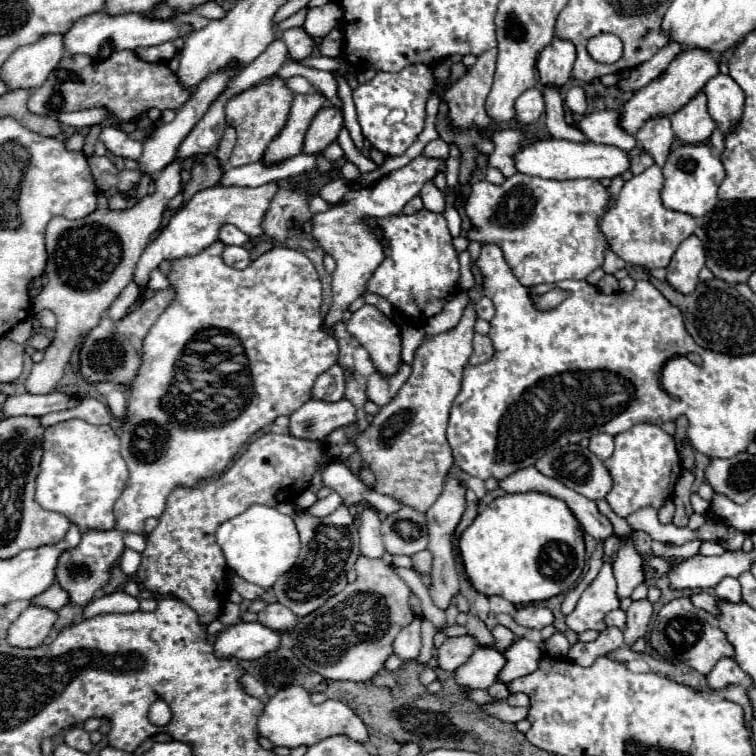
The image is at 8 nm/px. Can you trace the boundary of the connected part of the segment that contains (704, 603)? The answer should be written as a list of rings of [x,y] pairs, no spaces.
[[[700,592],[700,594],[694,594],[690,600],[692,600],[694,606],[698,606],[698,608],[702,608],[702,610],[708,610],[708,612],[714,614],[714,616],[720,616],[718,600],[716,600],[712,594],[708,594],[708,592]]]

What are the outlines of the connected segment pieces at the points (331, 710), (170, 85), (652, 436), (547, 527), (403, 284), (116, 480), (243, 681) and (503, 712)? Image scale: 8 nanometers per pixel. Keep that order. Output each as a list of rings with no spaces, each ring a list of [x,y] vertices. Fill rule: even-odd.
[[[302,686],[282,688],[268,700],[258,720],[258,734],[266,736],[274,746],[286,746],[286,748],[312,746],[318,740],[324,740],[326,736],[334,736],[334,734],[346,734],[352,740],[368,742],[368,730],[352,708],[348,708],[340,700],[326,700],[324,704],[314,706],[310,702],[310,694]]]
[[[132,50],[112,52],[110,58],[92,58],[92,56],[66,56],[60,60],[58,68],[50,78],[30,92],[28,110],[34,114],[60,114],[76,112],[86,108],[106,108],[120,122],[138,120],[150,108],[158,110],[178,110],[190,98],[178,76],[164,64],[152,64],[140,60]]]
[[[636,424],[634,428],[616,434],[614,446],[614,454],[604,462],[612,476],[612,490],[606,494],[606,502],[614,514],[626,518],[646,506],[660,508],[666,500],[672,498],[674,484],[682,472],[682,466],[674,438],[670,434],[666,434],[656,424]]]
[[[524,492],[524,494],[506,494],[488,504],[484,512],[462,532],[460,536],[460,554],[470,576],[470,582],[480,594],[502,596],[512,604],[530,604],[548,600],[560,592],[570,590],[584,568],[584,532],[576,516],[570,512],[564,500],[546,496],[542,492]]]
[[[420,210],[414,216],[390,216],[376,220],[384,238],[386,260],[376,268],[368,282],[368,292],[382,296],[404,316],[418,324],[442,312],[454,288],[458,290],[458,252],[452,246],[452,236],[442,214]]]
[[[66,420],[58,422],[54,426],[48,426],[44,430],[44,442],[42,442],[42,464],[40,474],[36,480],[36,494],[34,498],[38,504],[46,510],[64,514],[72,524],[78,524],[78,530],[90,532],[90,530],[114,530],[114,502],[122,494],[128,480],[128,468],[126,462],[120,456],[120,440],[114,434],[110,426],[94,426],[84,420]]]
[[[244,672],[244,674],[240,676],[240,686],[244,688],[246,694],[250,694],[250,696],[254,696],[254,698],[264,698],[264,696],[266,696],[264,684],[262,684],[260,680],[256,680],[254,676],[250,676],[248,672]]]
[[[494,702],[494,704],[486,704],[484,710],[496,718],[500,718],[502,722],[520,722],[524,718],[528,718],[528,706],[524,708],[516,708],[516,706],[510,706],[508,702]]]

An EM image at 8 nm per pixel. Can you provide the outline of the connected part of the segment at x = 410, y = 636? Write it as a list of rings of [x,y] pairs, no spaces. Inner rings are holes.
[[[420,618],[402,628],[394,640],[394,654],[402,662],[414,662],[420,654]]]

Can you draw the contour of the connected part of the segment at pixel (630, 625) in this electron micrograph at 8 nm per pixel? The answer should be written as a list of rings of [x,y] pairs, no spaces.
[[[648,600],[632,602],[632,606],[626,610],[626,628],[624,628],[626,646],[632,646],[638,638],[646,634],[650,616],[652,616],[652,604]]]

